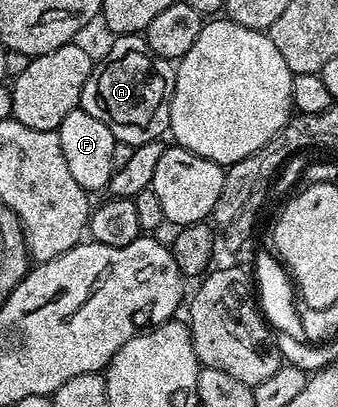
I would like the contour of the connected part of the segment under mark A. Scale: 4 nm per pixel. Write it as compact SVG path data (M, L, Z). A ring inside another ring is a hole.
M141 35L119 36L111 41L110 49L84 82L81 108L92 118L100 118L115 140L128 142L135 149L144 142L162 140L170 127L175 65L155 54Z

